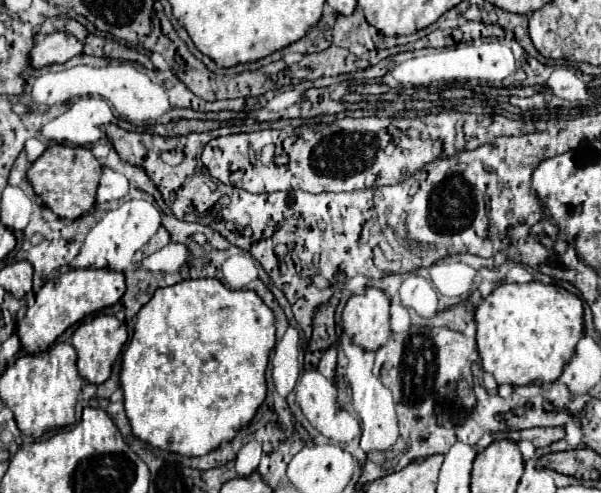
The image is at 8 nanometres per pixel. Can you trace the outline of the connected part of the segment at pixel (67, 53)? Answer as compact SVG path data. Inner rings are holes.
M53 32L35 44L31 50L31 66L43 68L49 64L65 64L69 58L83 52L83 44L67 32Z

